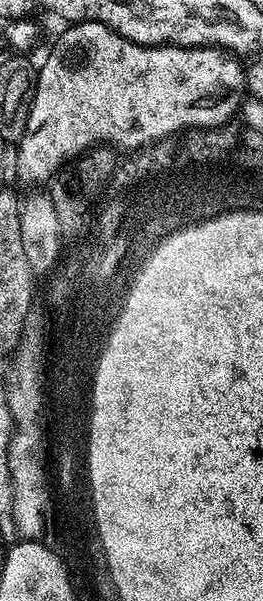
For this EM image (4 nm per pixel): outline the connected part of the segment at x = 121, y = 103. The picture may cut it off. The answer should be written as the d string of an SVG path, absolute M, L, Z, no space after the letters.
M76 23L65 28L67 31L54 43L46 64L40 67L34 84L34 100L30 106L30 116L24 137L16 144L18 151L18 175L30 183L42 183L54 178L71 161L79 155L99 145L115 145L120 149L139 149L147 144L156 143L158 140L168 140L179 133L189 132L191 129L221 127L229 124L234 119L233 115L239 114L244 102L244 88L246 77L243 64L231 52L221 47L142 47L138 43L120 37L103 23Z

